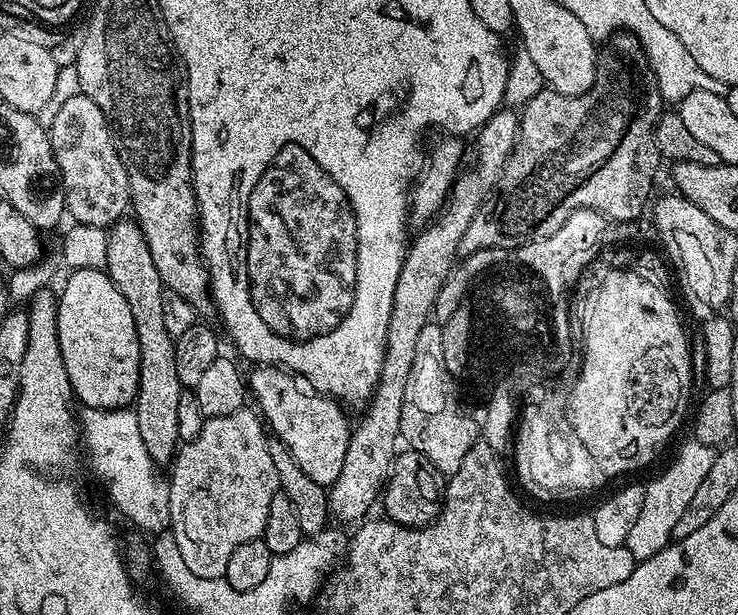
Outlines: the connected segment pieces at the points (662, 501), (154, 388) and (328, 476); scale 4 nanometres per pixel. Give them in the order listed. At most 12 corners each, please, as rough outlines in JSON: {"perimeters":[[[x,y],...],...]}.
{"perimeters":[[[689,438],[644,484],[624,547],[637,560],[673,543],[672,531],[717,449]],[[135,219],[107,229],[106,271],[138,330],[138,431],[157,466],[181,443],[166,289]],[[279,366],[246,384],[271,435],[331,486],[350,420],[332,397],[299,388]]]}

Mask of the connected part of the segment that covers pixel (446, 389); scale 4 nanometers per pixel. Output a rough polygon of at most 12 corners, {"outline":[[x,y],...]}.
{"outline":[[422,326],[400,435],[445,477],[476,445],[442,327]]}

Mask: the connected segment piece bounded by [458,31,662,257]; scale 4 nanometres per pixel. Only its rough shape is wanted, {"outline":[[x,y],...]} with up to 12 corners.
{"outline":[[633,32],[541,90],[461,257],[645,215],[658,82]]}

